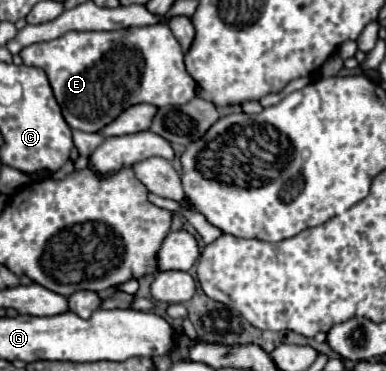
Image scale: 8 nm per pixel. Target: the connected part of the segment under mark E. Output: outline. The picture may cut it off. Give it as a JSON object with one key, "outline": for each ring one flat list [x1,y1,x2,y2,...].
{"outline":[[166,22,114,32,66,32,58,40,32,44,20,52,26,66,42,68,70,128,100,132,134,104,180,106,194,98,194,80,184,68,184,52]]}

